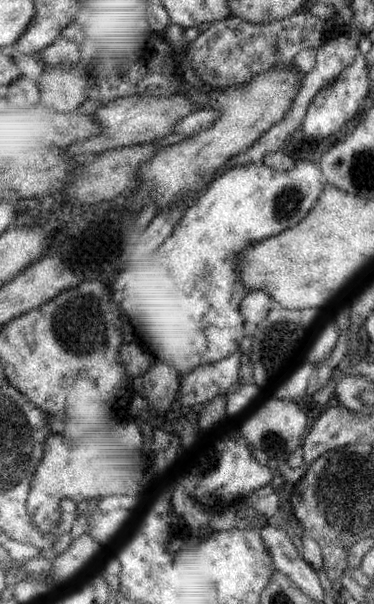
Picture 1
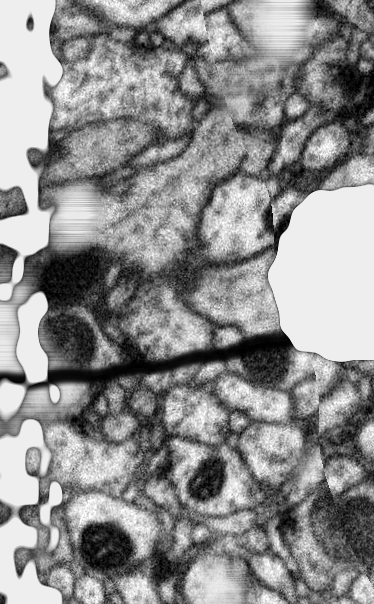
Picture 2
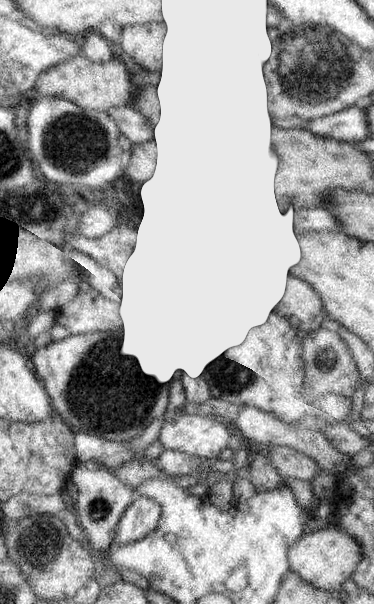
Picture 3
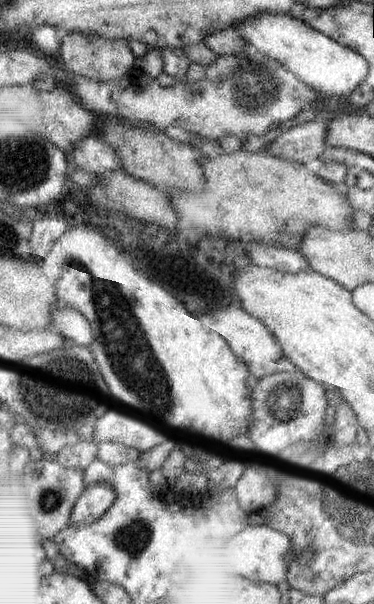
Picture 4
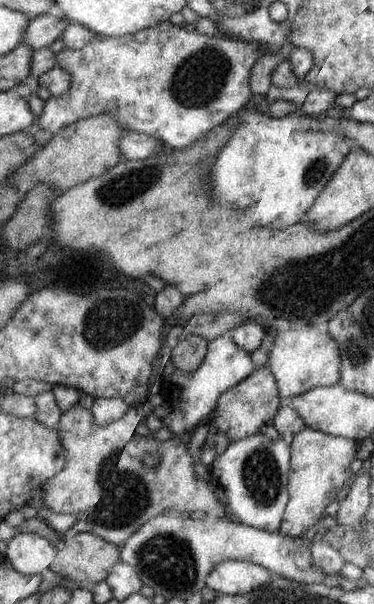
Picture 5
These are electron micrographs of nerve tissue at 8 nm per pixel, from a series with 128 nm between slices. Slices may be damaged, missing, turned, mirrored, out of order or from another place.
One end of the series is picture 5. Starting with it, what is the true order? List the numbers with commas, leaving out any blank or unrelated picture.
5, 2, 1, 4, 3

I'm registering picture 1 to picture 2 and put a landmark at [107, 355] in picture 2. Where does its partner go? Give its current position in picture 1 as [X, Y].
[127, 333]

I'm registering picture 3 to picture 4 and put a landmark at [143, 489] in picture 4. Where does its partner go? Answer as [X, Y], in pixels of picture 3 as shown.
[197, 498]

